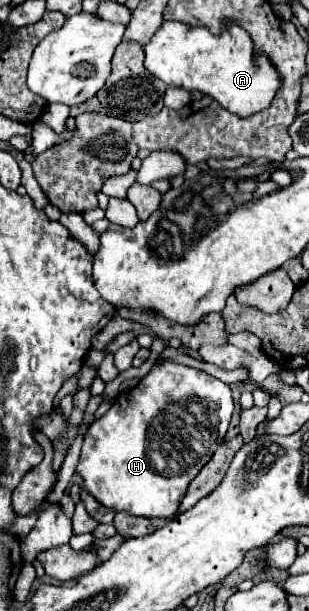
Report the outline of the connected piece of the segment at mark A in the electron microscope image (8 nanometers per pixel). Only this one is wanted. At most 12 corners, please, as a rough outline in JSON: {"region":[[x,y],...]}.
{"region":[[164,22],[144,66],[238,116],[270,106],[274,66],[236,24]]}

